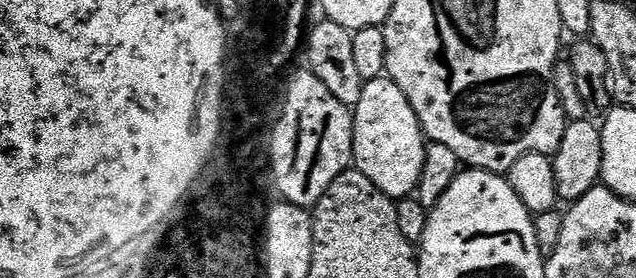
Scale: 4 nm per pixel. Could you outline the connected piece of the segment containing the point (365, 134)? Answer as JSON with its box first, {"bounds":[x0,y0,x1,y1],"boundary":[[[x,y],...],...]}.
{"bounds":[352,75,427,199],"boundary":[[[387,75],[376,77],[364,82],[363,95],[359,95],[359,103],[352,110],[352,114],[353,165],[355,168],[363,175],[367,175],[367,179],[371,179],[371,183],[375,183],[375,187],[379,187],[383,195],[394,199],[414,196],[419,177],[423,175],[427,138],[411,103],[407,103],[407,95],[403,95],[403,91],[399,91],[399,87]]]}

